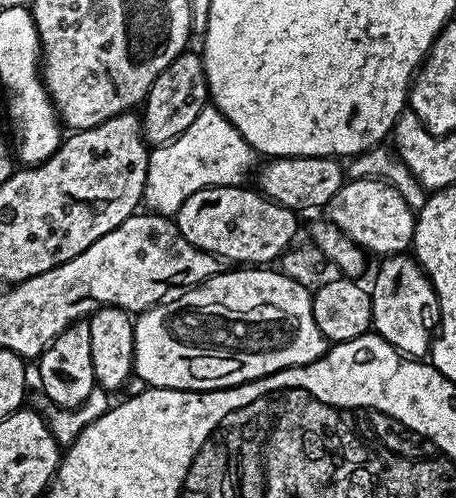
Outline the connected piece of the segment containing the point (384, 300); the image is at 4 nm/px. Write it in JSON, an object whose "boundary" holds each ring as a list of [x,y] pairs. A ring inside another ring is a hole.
{"boundary":[[[407,252],[385,256],[381,261],[384,262],[370,284],[372,329],[404,356],[427,358],[440,324],[440,300],[432,281],[415,256]]]}

